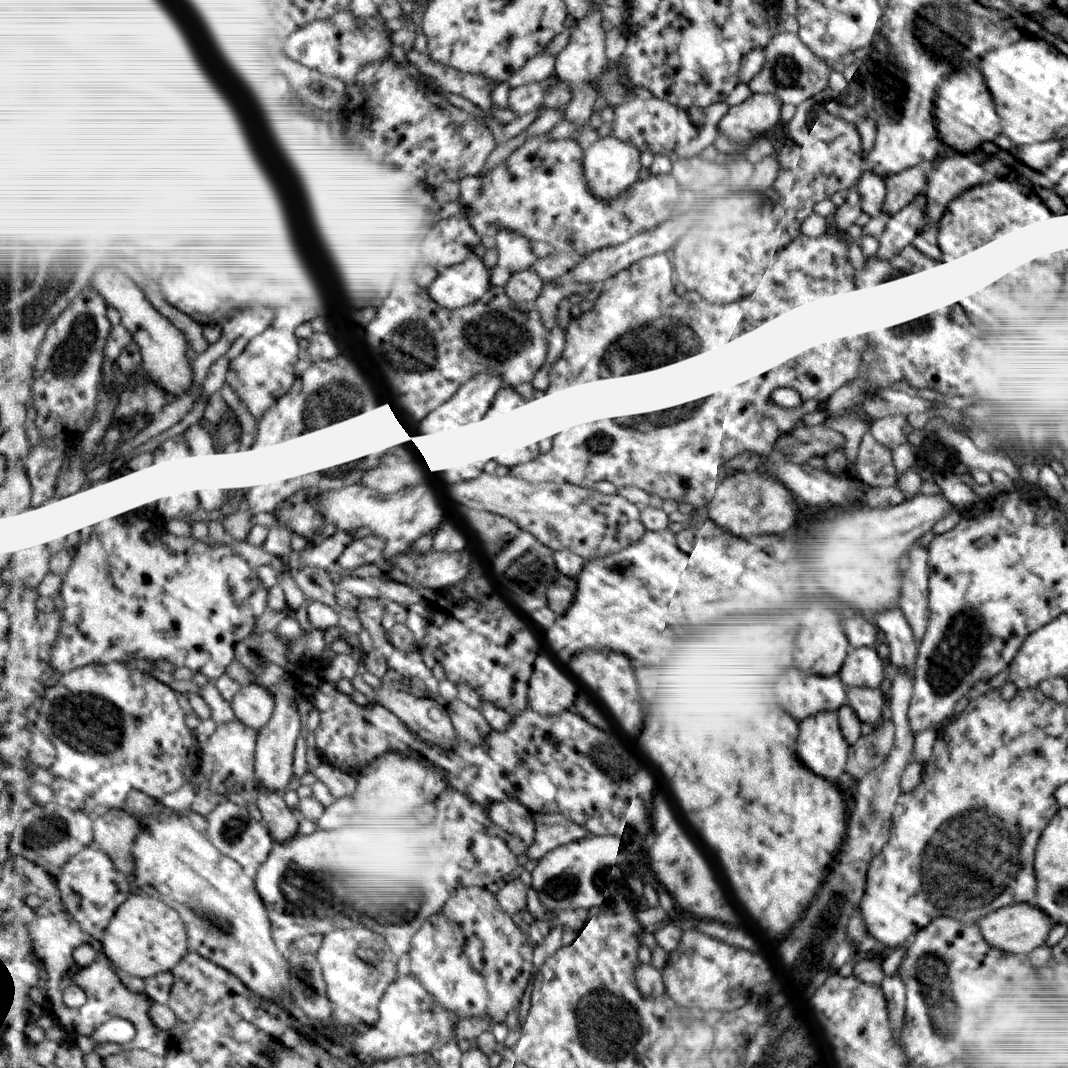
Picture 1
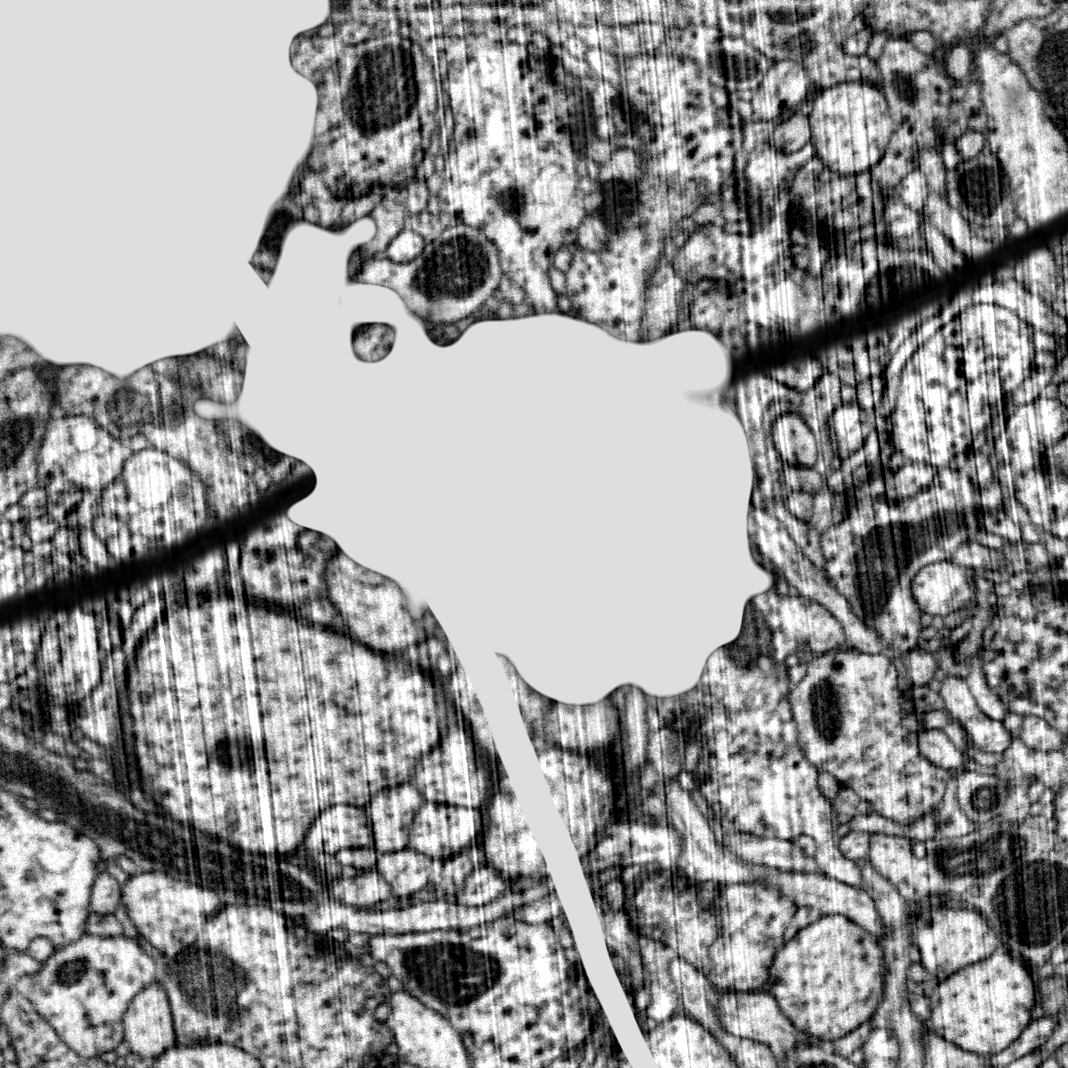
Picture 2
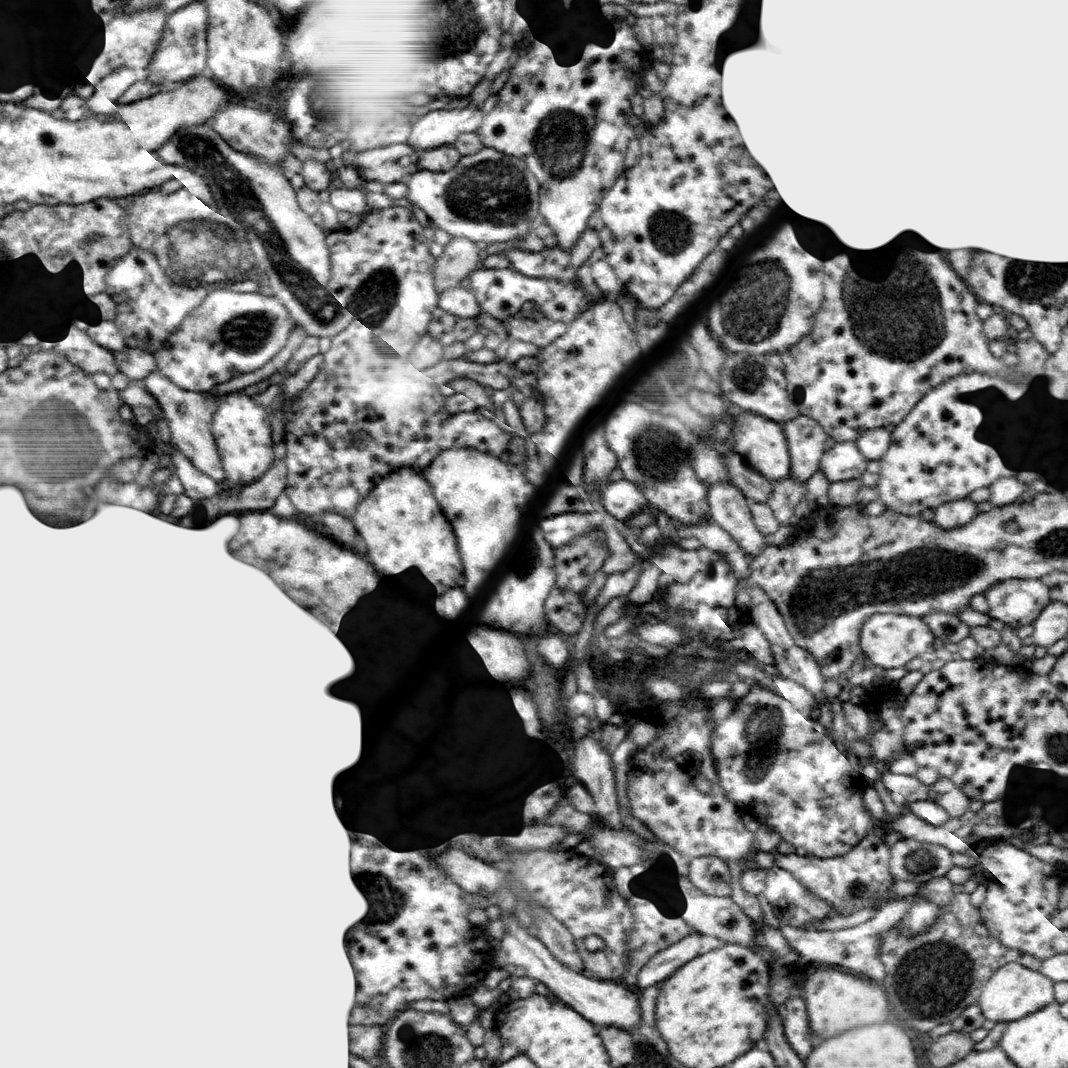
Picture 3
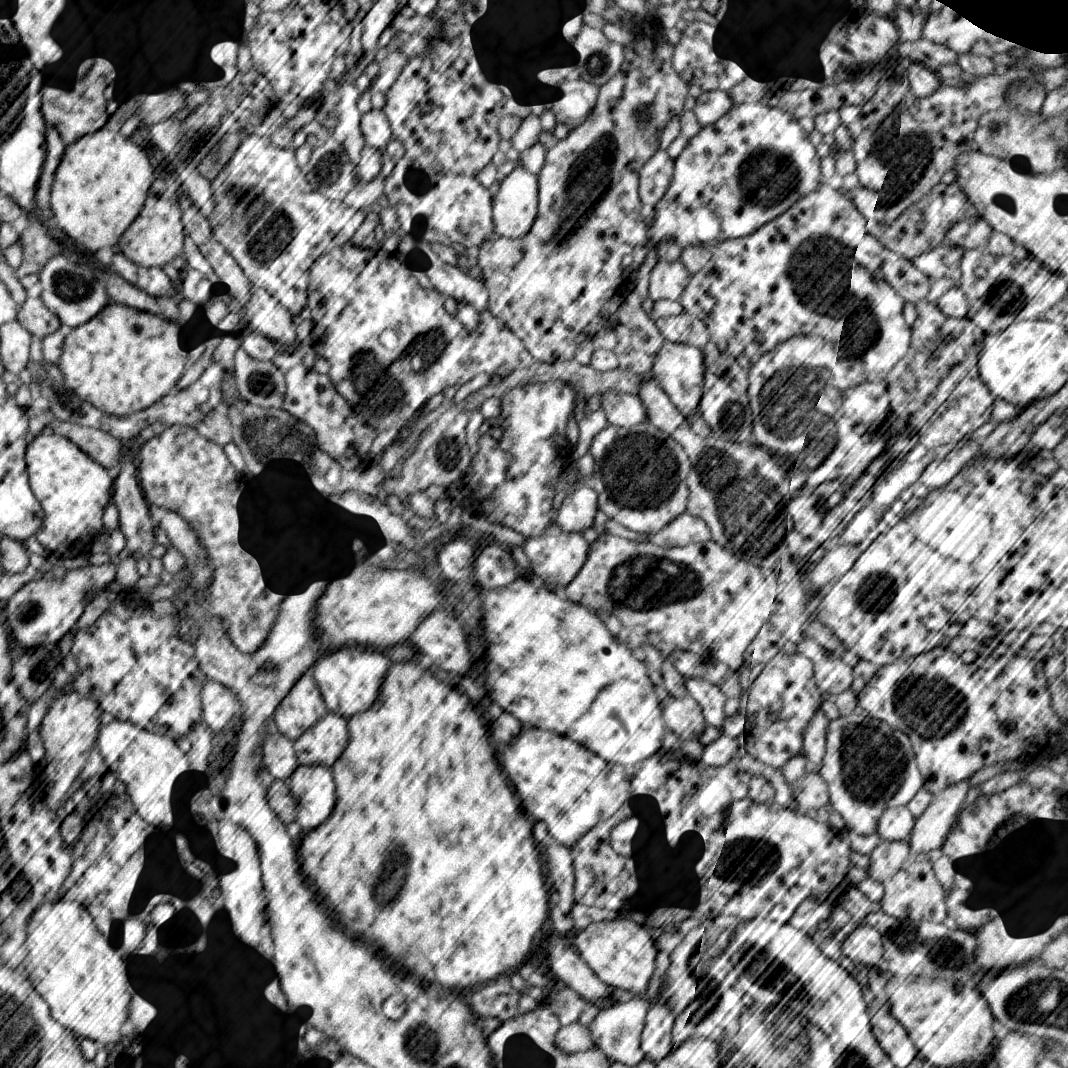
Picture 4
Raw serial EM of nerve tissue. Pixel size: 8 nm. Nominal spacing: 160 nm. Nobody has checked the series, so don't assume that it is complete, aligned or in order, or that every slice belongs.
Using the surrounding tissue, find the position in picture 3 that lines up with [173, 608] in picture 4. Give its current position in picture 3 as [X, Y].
[466, 907]

